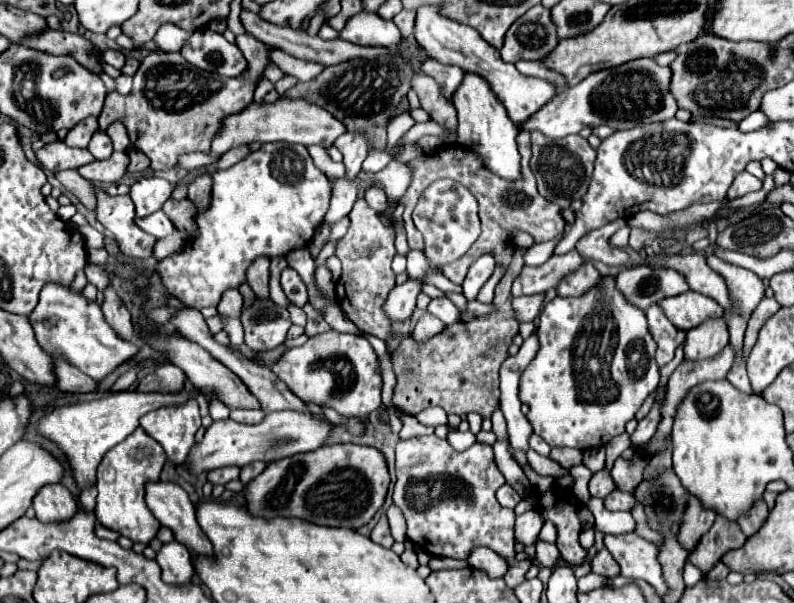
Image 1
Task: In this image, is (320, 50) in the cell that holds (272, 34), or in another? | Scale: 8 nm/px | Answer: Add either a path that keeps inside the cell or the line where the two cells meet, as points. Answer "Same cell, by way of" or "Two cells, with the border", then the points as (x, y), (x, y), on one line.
Same cell, by way of (314, 44)

